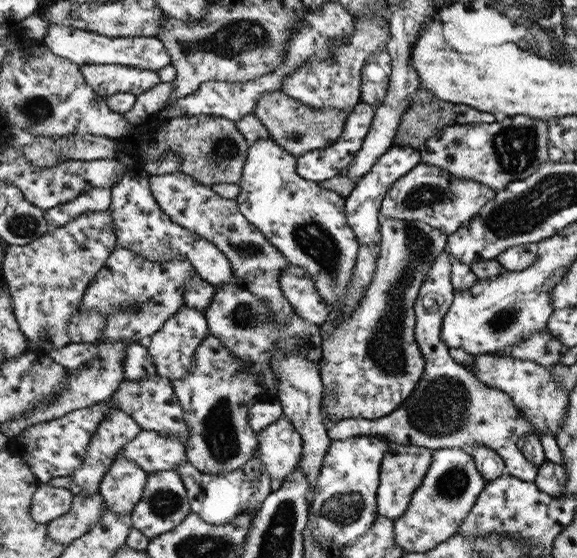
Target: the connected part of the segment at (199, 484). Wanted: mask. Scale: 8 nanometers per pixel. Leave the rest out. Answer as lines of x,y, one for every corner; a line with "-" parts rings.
256,449
256,456
248,461
243,468
226,474
203,474
198,472
193,465
182,465
177,468
179,475
182,476
184,485
189,493
190,509
195,514
203,517
209,524
225,525
237,516
242,516
245,512
257,512
262,508
267,496
272,494
272,477
266,472
260,462
260,453

